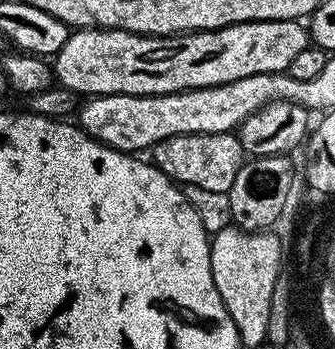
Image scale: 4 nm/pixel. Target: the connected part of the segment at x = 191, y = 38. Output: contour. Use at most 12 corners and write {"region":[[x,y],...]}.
{"region":[[300,20],[153,36],[76,28],[77,95],[155,96],[286,72]]}

